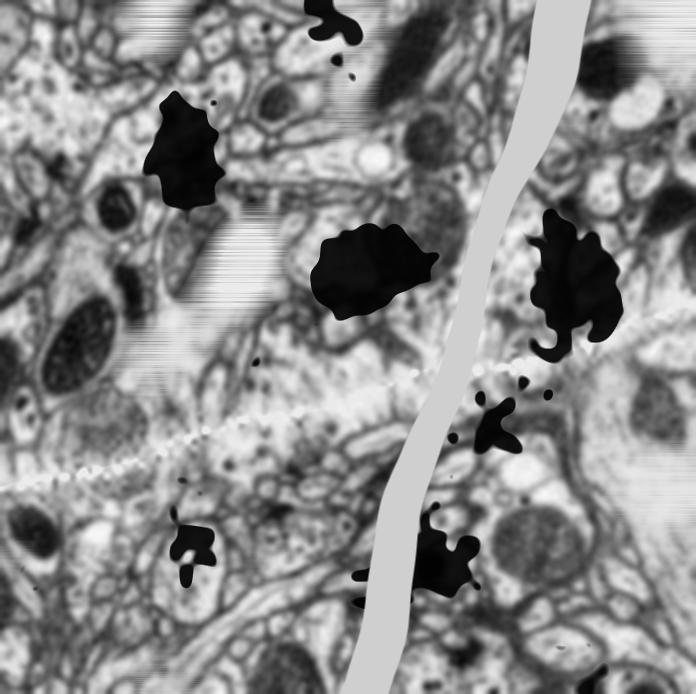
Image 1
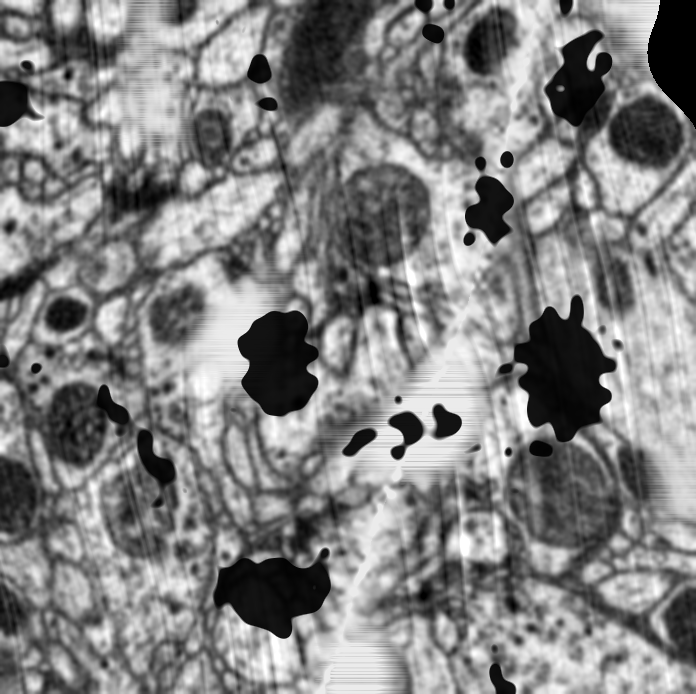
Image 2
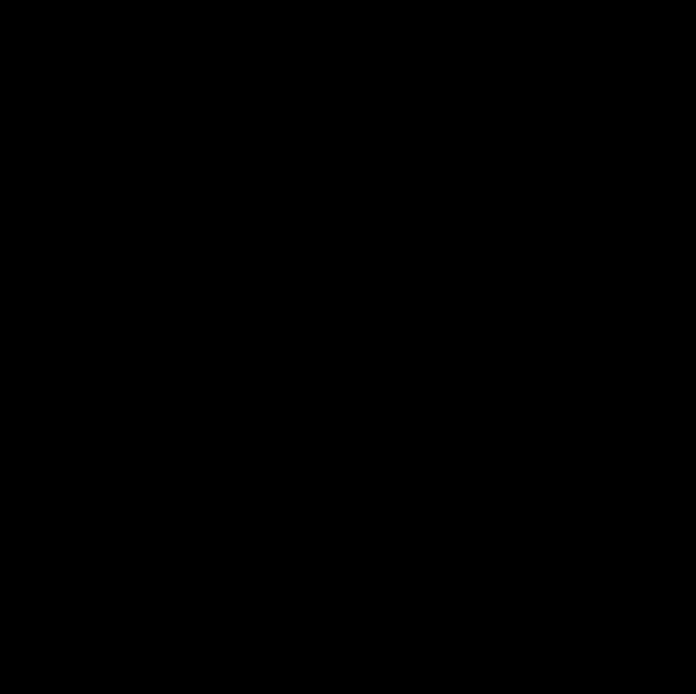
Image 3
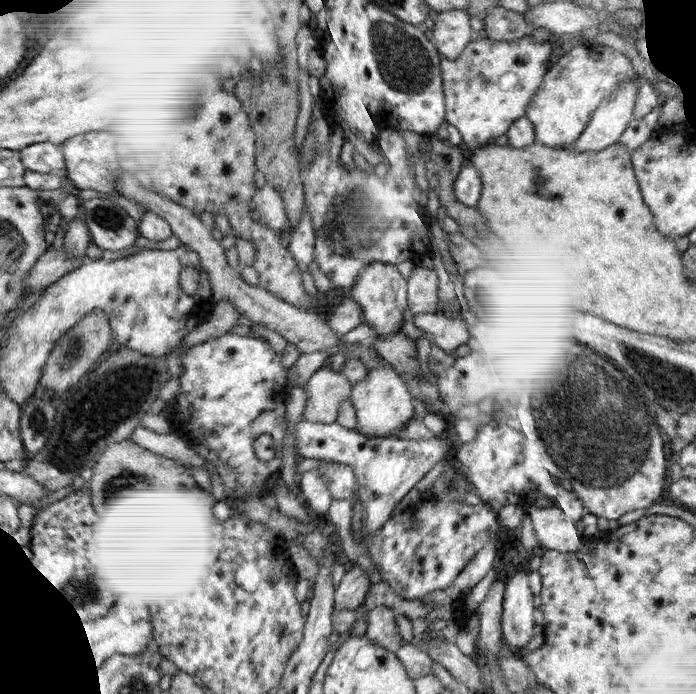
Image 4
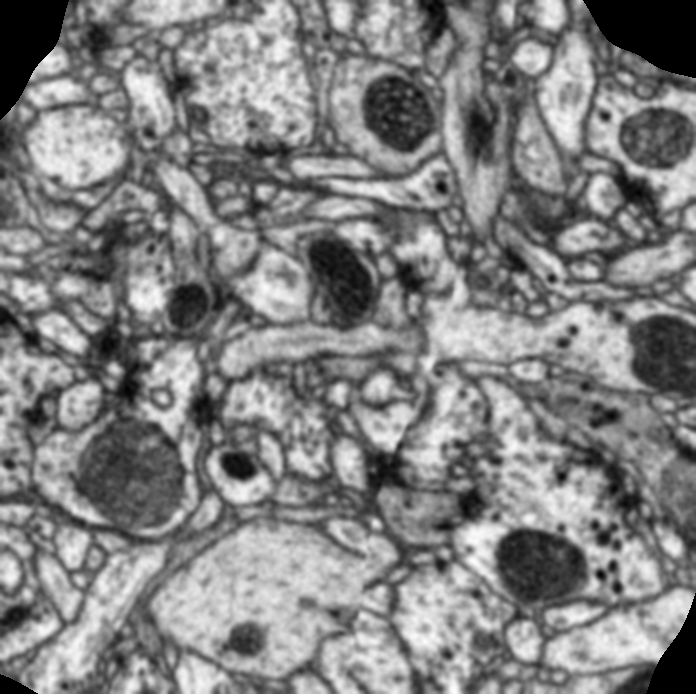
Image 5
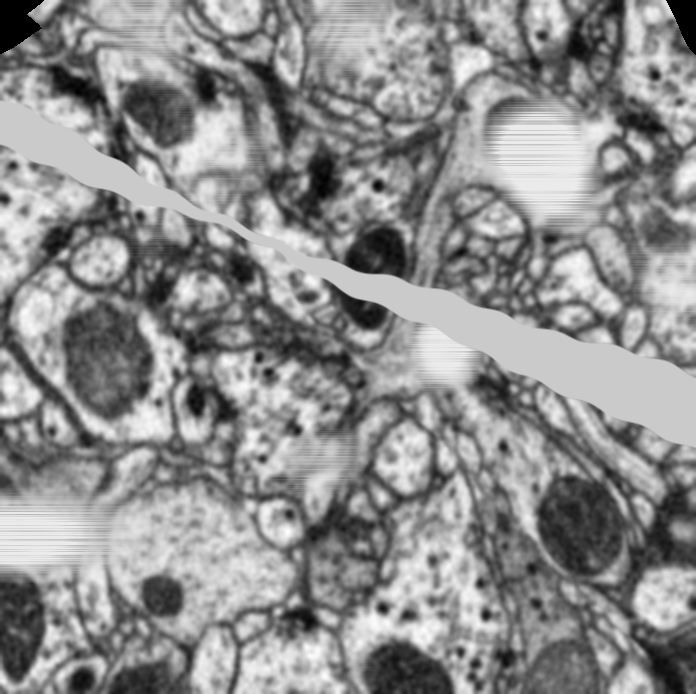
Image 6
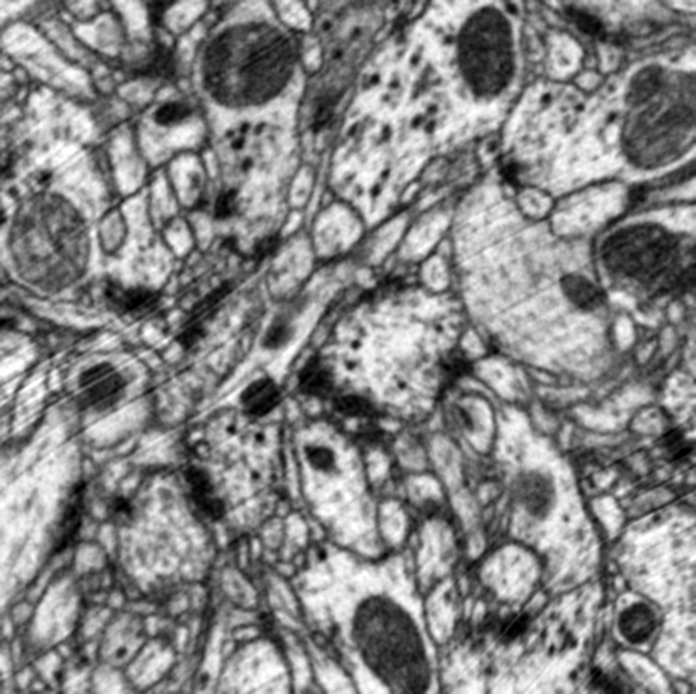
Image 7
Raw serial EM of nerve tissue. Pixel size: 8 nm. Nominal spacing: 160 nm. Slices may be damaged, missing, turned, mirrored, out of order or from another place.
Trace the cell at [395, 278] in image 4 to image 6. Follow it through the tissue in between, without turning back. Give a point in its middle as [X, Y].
[402, 454]

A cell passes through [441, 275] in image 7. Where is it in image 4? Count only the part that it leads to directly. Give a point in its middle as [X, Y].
[468, 187]

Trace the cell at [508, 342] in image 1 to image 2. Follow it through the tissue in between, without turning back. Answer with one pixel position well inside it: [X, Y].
[496, 313]

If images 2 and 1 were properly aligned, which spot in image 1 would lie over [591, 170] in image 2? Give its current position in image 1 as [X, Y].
[640, 267]

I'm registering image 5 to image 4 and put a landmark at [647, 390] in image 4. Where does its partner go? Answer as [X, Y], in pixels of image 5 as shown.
[124, 550]

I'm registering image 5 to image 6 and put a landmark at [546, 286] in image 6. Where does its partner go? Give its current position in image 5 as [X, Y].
[509, 228]

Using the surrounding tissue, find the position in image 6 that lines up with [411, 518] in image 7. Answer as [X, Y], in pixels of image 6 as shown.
[212, 260]

